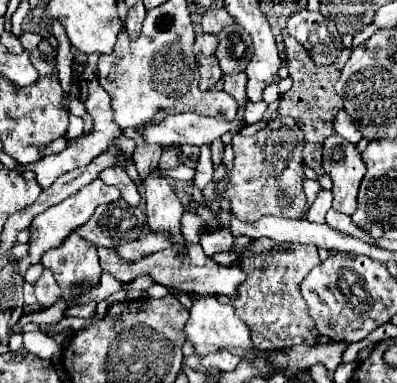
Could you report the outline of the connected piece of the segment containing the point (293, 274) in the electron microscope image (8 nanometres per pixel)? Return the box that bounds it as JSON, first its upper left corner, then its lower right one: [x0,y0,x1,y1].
[233,238,321,350]

